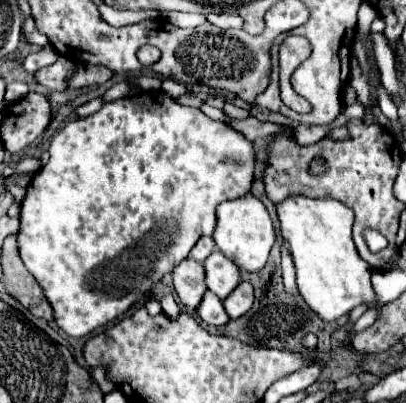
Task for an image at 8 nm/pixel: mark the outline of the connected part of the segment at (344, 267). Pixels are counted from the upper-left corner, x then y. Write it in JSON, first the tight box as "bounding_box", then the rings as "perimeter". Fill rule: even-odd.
{"bounding_box":[277,195,381,321],"perimeter":[[[299,195],[279,203],[277,215],[297,269],[299,293],[319,319],[337,321],[359,305],[367,309],[377,307],[377,311],[381,311],[371,285],[371,267],[359,257],[351,239],[353,211],[349,207],[335,199],[307,199]]]}

